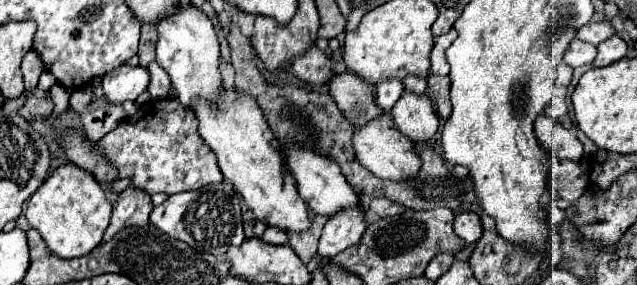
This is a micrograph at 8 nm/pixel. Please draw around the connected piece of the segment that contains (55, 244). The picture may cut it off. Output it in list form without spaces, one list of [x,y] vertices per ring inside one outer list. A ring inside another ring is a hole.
[[[65,164],[29,198],[25,216],[29,226],[41,234],[51,254],[71,260],[89,254],[101,242],[103,232],[109,226],[111,202],[91,172],[85,172],[75,164]]]

